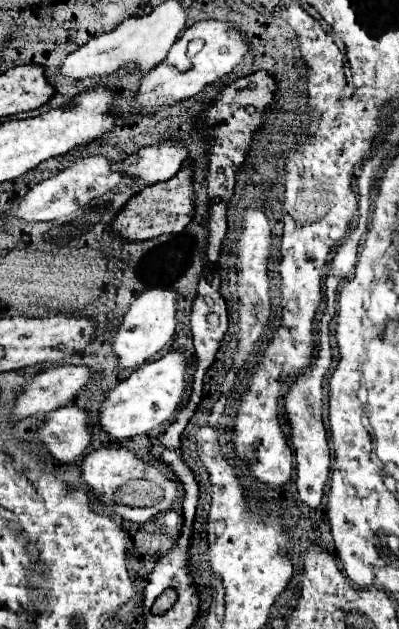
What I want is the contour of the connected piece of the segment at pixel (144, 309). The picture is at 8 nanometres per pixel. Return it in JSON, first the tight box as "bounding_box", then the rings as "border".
{"bounding_box":[110,286,180,368],"border":[[[150,286],[136,298],[136,302],[124,314],[118,334],[110,338],[114,354],[120,358],[122,368],[136,368],[138,364],[144,364],[148,358],[152,358],[156,352],[170,344],[178,324],[176,320],[178,300],[180,292],[166,286]]]}

